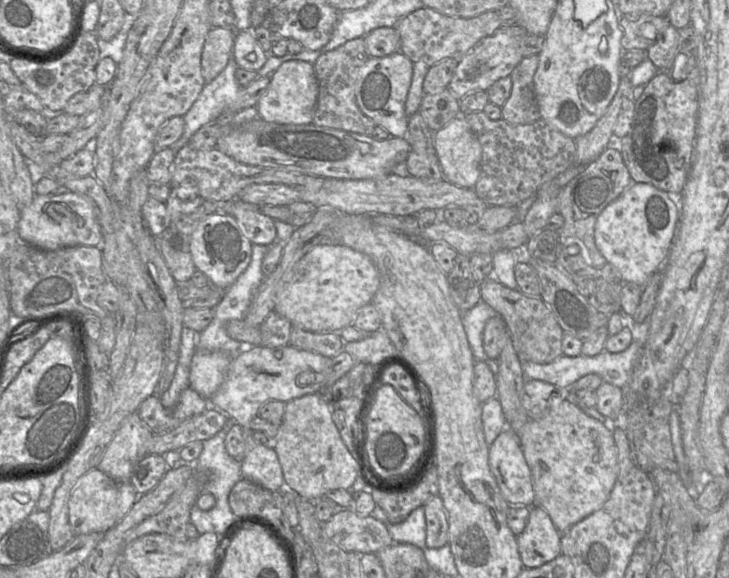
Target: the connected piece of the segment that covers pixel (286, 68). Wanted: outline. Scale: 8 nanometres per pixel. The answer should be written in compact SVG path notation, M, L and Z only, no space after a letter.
M289 60L282 63L271 75L266 92L257 102L259 117L279 124L310 124L318 98L318 81L314 65L303 60Z

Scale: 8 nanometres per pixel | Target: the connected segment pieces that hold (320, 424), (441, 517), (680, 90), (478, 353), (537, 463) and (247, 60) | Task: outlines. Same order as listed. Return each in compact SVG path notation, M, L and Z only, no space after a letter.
M321 393L304 395L285 404L284 416L274 439L274 451L287 490L309 501L322 499L329 491L349 490L359 474L354 455L343 443L333 422L329 402Z
M435 496L424 505L426 520L426 544L430 548L441 548L448 544L448 518L443 501Z
M658 71L635 101L630 130L621 138L621 154L633 182L648 183L665 192L682 193L691 169L697 115L695 81L686 78L675 82L667 72Z
M482 299L473 308L462 314L462 324L475 362L487 363L495 378L497 378L497 359L488 358L484 352L482 337L486 322L496 315L498 315L497 312Z
M552 398L549 414L540 420L530 419L516 434L531 472L535 503L548 513L560 534L605 504L618 474L618 451L612 428L586 415L568 398Z
M253 28L235 31L232 57L238 67L258 71L267 61L268 55L256 39Z

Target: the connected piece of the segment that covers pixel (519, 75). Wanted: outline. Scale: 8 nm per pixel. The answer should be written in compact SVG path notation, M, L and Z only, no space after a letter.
M537 54L524 57L509 75L512 81L511 94L501 107L502 119L508 123L529 124L541 118L533 81L538 63Z

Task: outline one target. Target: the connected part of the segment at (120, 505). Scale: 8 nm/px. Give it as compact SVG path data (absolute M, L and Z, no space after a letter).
M98 468L89 470L78 479L68 501L68 519L74 536L91 532L106 533L128 513L138 497L130 482L118 482Z

